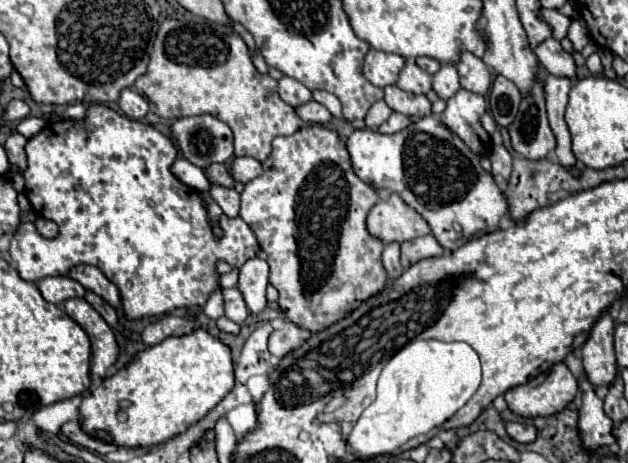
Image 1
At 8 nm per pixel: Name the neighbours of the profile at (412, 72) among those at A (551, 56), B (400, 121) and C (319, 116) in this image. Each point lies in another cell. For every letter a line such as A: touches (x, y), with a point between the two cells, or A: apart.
A: apart
B: apart
C: apart

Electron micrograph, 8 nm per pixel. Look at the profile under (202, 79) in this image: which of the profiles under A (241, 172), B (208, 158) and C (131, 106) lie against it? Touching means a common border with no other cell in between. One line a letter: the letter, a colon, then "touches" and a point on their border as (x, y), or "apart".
A: touches (250, 157)
B: touches (218, 119)
C: touches (143, 96)

